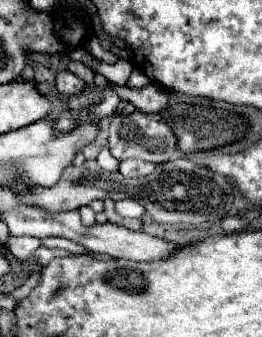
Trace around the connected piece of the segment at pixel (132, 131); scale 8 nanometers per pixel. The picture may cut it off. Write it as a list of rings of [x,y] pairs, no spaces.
[[[140,111],[132,113],[116,113],[110,123],[110,153],[118,161],[126,159],[142,159],[142,161],[156,161],[164,163],[172,157],[176,151],[176,137],[172,129],[166,125],[166,121],[160,115],[146,115]]]

